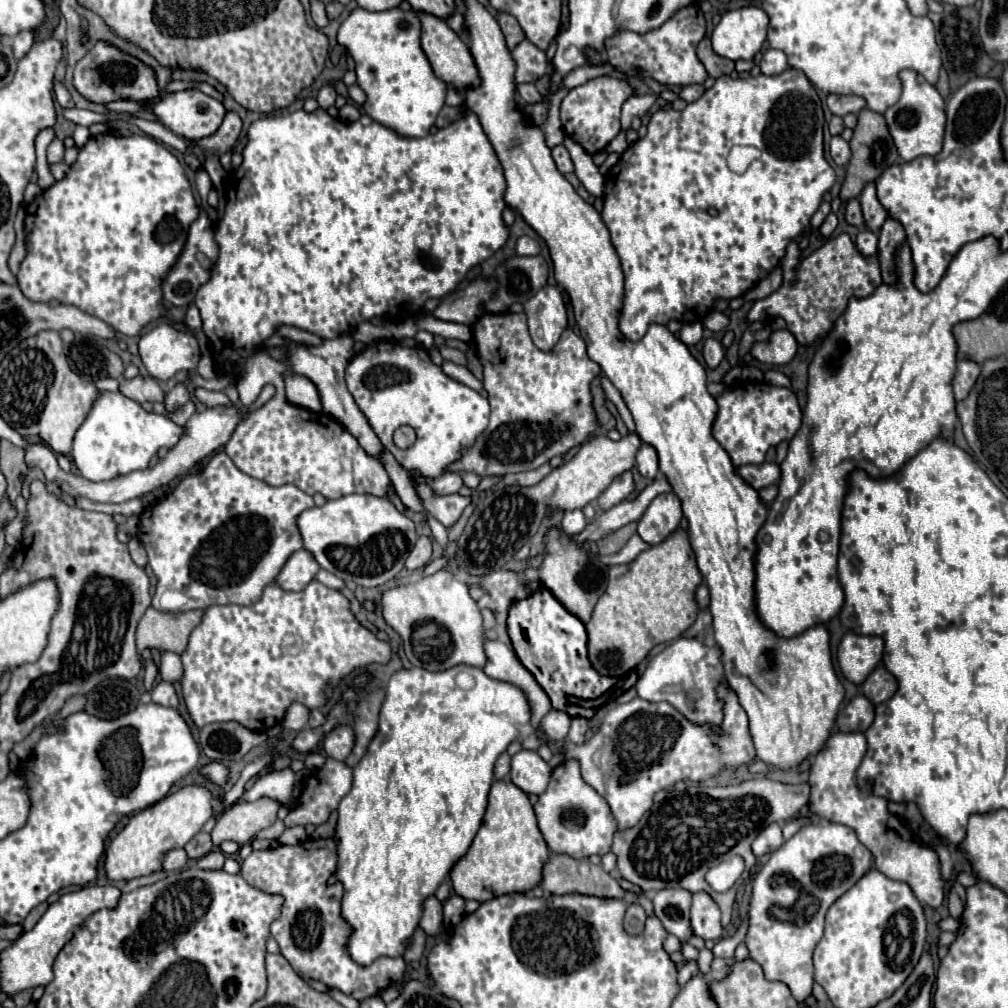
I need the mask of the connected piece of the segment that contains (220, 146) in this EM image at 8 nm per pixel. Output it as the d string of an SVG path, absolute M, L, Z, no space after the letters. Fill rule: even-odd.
M227 111L222 126L212 136L198 140L198 145L205 155L203 167L208 172L212 185L216 189L222 187L222 179L225 175L219 158L223 153L232 149L239 138L242 126L243 123L239 115L234 111Z

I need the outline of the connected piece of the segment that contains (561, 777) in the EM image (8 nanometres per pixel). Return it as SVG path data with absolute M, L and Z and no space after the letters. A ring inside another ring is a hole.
M576 760L562 762L554 768L548 790L540 794L538 802L534 804L534 812L538 818L538 828L550 848L550 852L568 854L570 858L582 860L592 854L604 856L610 846L616 832L616 822L608 810L608 804L596 790L592 790L582 778L580 778L580 766Z

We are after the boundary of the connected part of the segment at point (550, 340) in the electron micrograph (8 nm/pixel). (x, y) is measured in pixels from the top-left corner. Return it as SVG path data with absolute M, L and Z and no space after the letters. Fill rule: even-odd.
M544 286L524 304L528 328L534 344L542 352L552 352L568 326L568 312L562 294L554 286Z

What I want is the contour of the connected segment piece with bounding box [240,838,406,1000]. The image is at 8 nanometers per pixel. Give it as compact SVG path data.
M318 838L318 842L276 846L260 852L254 850L242 862L240 874L250 886L284 898L280 918L270 924L270 932L290 966L304 978L320 980L356 1000L364 1000L396 986L406 972L406 962L402 958L378 958L372 966L362 968L348 958L348 952L344 950L344 942L348 942L348 926L344 926L344 920L340 918L342 886L326 884L334 868L336 846L332 838Z

